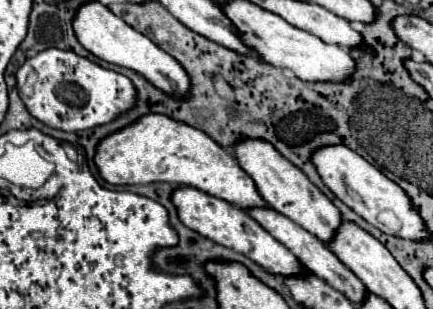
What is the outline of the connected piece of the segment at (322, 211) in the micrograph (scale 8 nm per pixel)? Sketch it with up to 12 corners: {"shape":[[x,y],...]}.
{"shape":[[239,143],[259,195],[323,243],[341,213],[271,143]]}

